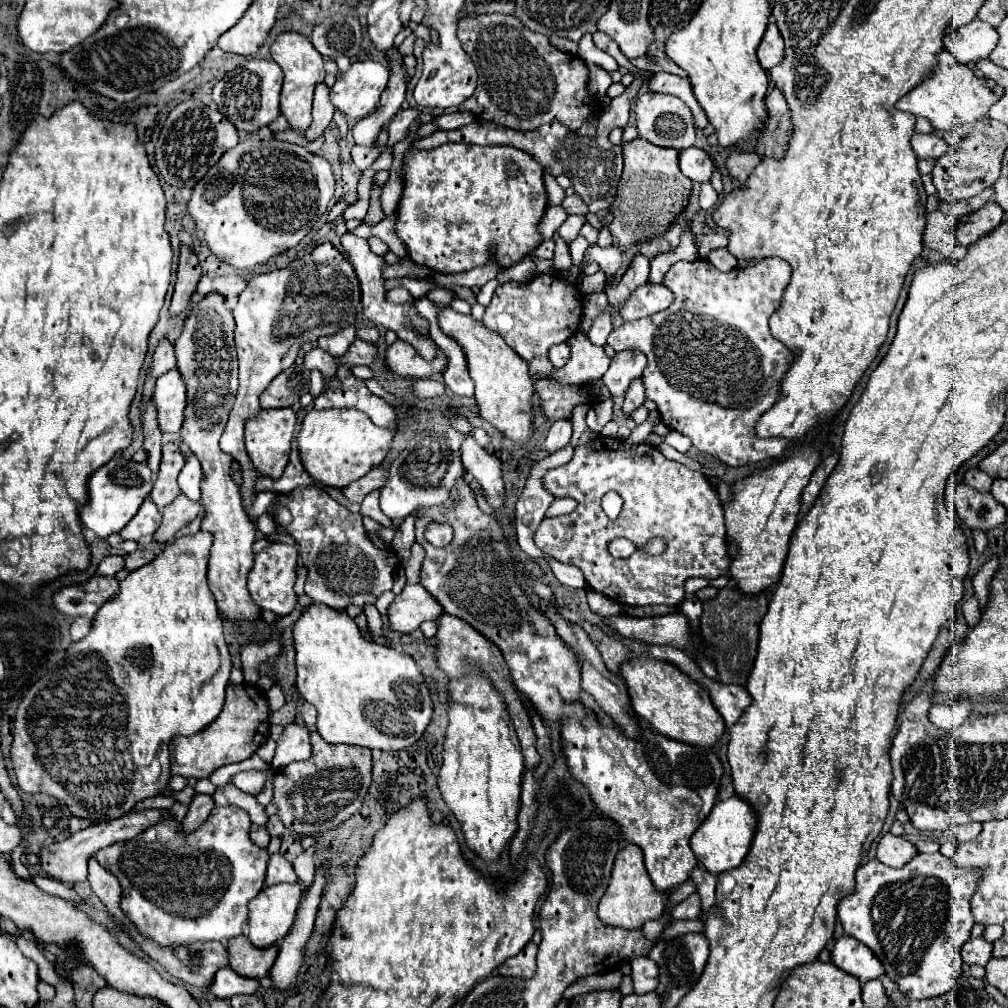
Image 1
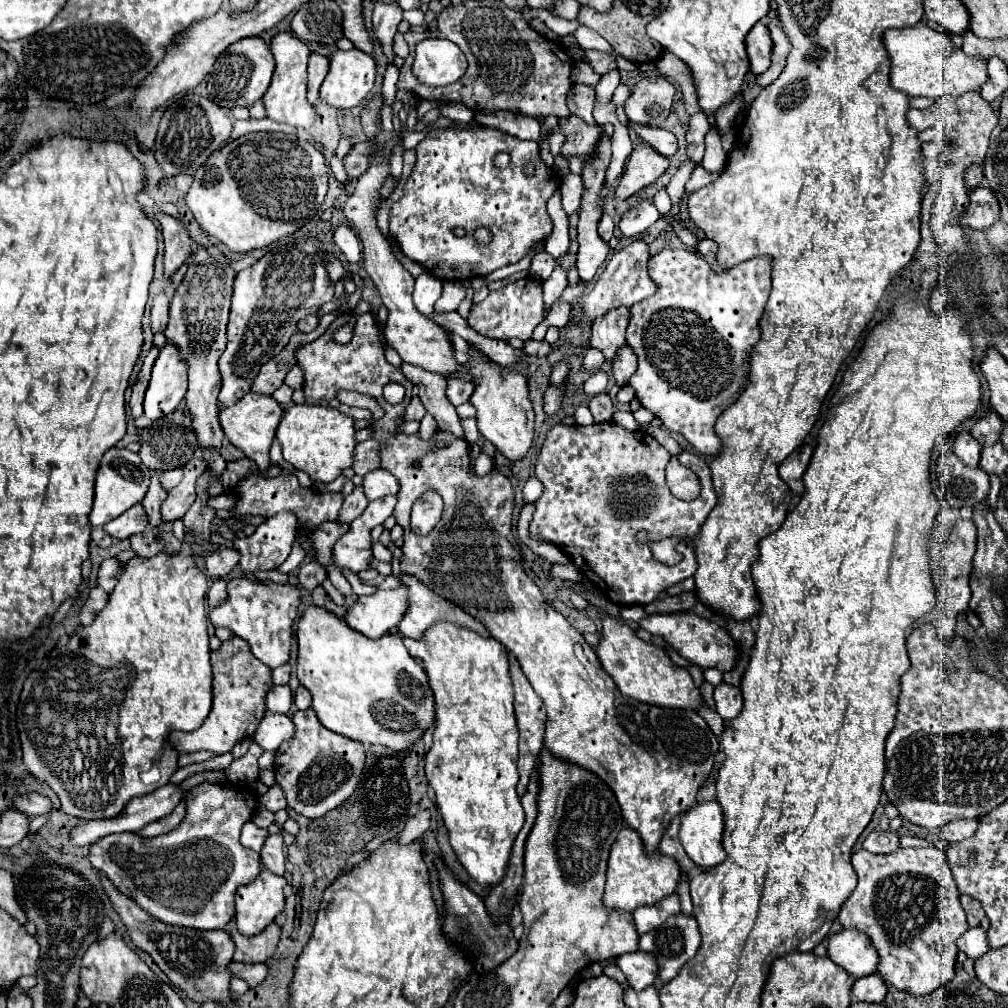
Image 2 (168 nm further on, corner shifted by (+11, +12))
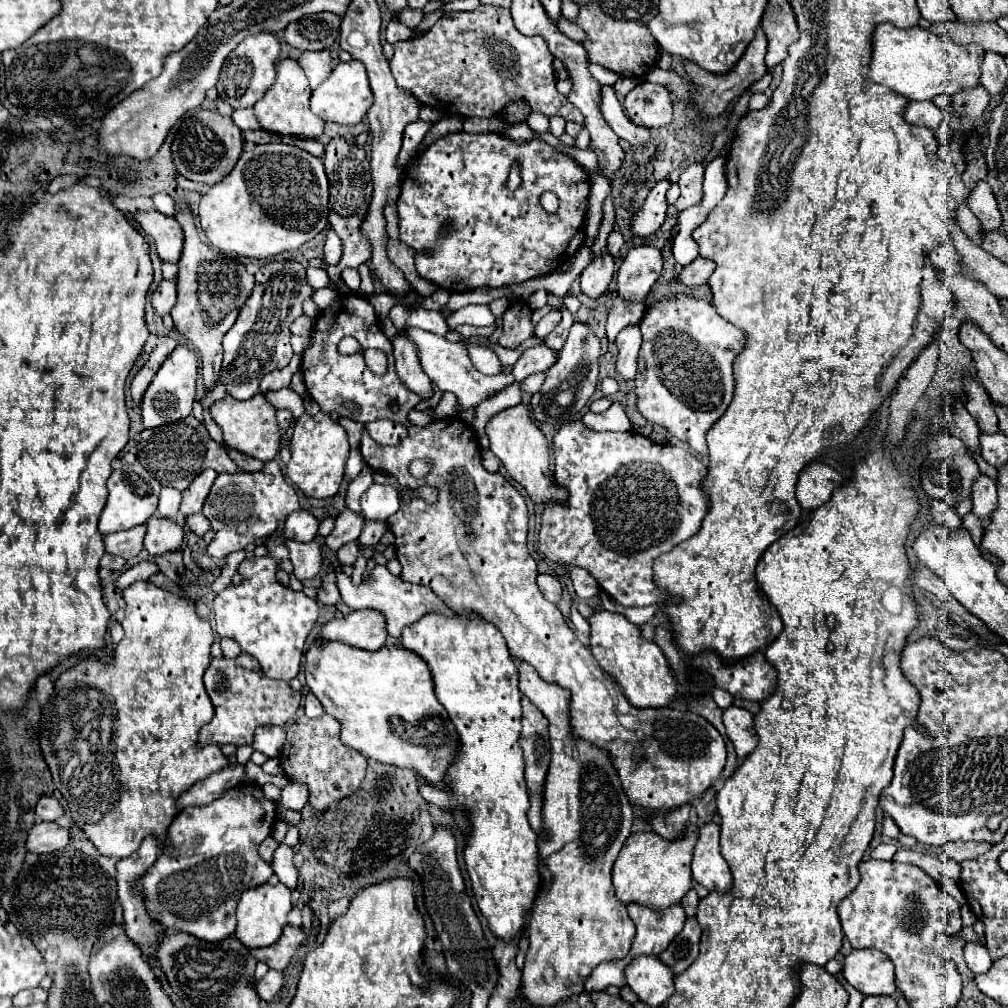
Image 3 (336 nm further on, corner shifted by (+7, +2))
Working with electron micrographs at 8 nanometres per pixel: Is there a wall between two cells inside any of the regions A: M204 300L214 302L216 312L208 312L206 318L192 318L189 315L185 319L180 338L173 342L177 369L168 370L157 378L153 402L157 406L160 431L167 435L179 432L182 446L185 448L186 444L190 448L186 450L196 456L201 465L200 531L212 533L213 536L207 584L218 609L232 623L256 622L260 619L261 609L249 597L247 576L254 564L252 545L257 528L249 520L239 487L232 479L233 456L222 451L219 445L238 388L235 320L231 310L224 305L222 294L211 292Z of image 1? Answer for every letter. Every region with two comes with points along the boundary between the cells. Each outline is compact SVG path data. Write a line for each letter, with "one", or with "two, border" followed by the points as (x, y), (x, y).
A: two, border (177, 369), (182, 376), (186, 391), (186, 407), (179, 431)

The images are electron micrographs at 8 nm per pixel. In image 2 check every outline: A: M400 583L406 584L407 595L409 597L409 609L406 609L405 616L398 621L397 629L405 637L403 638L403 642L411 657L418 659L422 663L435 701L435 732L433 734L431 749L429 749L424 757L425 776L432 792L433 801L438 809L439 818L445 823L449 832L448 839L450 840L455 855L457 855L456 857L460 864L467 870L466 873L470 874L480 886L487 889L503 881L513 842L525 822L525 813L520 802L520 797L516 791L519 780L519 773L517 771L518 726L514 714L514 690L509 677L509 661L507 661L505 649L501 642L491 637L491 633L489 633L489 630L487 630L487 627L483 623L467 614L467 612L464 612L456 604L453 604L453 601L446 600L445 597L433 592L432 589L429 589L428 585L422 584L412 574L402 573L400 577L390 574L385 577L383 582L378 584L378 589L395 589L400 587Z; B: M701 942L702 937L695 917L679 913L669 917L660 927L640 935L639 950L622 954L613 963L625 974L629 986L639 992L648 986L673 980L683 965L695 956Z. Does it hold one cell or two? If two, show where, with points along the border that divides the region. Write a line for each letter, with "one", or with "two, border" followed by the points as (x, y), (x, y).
A: two, border (405, 637), (419, 639), (434, 623), (441, 620), (450, 620), (484, 637), (491, 638)
B: two, border (639, 950), (649, 951), (655, 957), (657, 983)

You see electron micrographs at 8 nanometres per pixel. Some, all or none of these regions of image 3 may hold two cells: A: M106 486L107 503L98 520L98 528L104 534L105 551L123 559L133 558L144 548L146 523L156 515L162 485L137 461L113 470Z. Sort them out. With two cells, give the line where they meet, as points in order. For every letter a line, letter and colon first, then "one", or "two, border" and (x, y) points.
A: two, border (145, 525), (139, 524), (130, 529), (104, 535)

